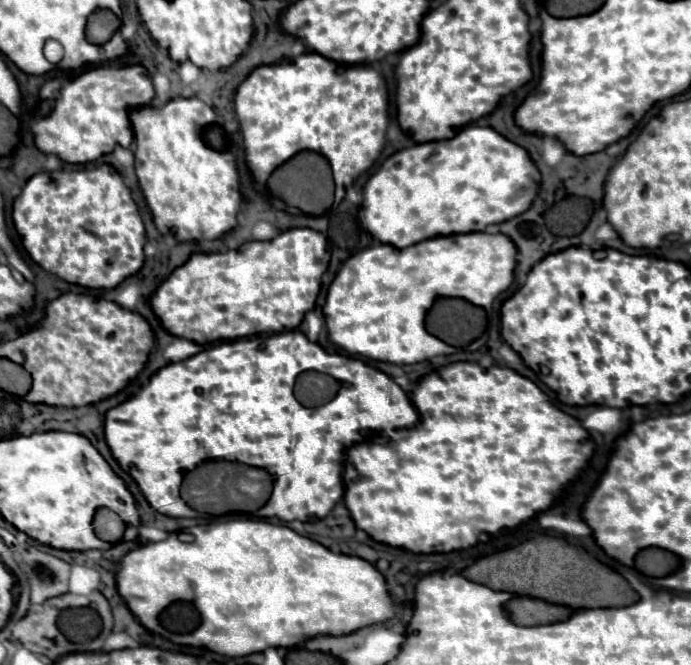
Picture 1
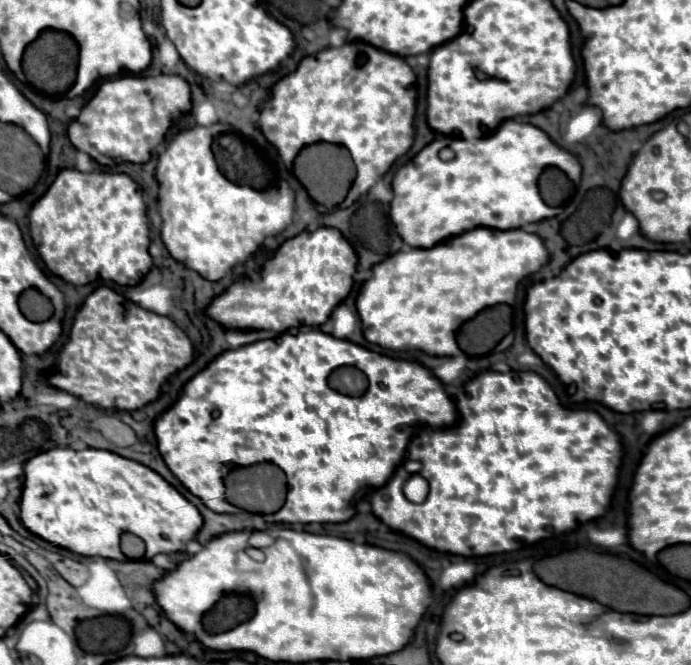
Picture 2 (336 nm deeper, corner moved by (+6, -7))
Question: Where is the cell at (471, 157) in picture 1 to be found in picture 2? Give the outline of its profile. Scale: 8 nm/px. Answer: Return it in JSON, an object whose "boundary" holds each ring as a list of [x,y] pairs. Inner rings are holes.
{"boundary":[[[506,120],[496,134],[476,140],[438,138],[396,172],[390,218],[402,240],[414,248],[432,248],[478,226],[522,228],[562,212],[562,208],[550,208],[538,192],[538,176],[546,166],[564,170],[572,180],[581,178],[578,158],[528,122]],[[444,146],[456,152],[454,160],[444,162],[438,158]]]}

